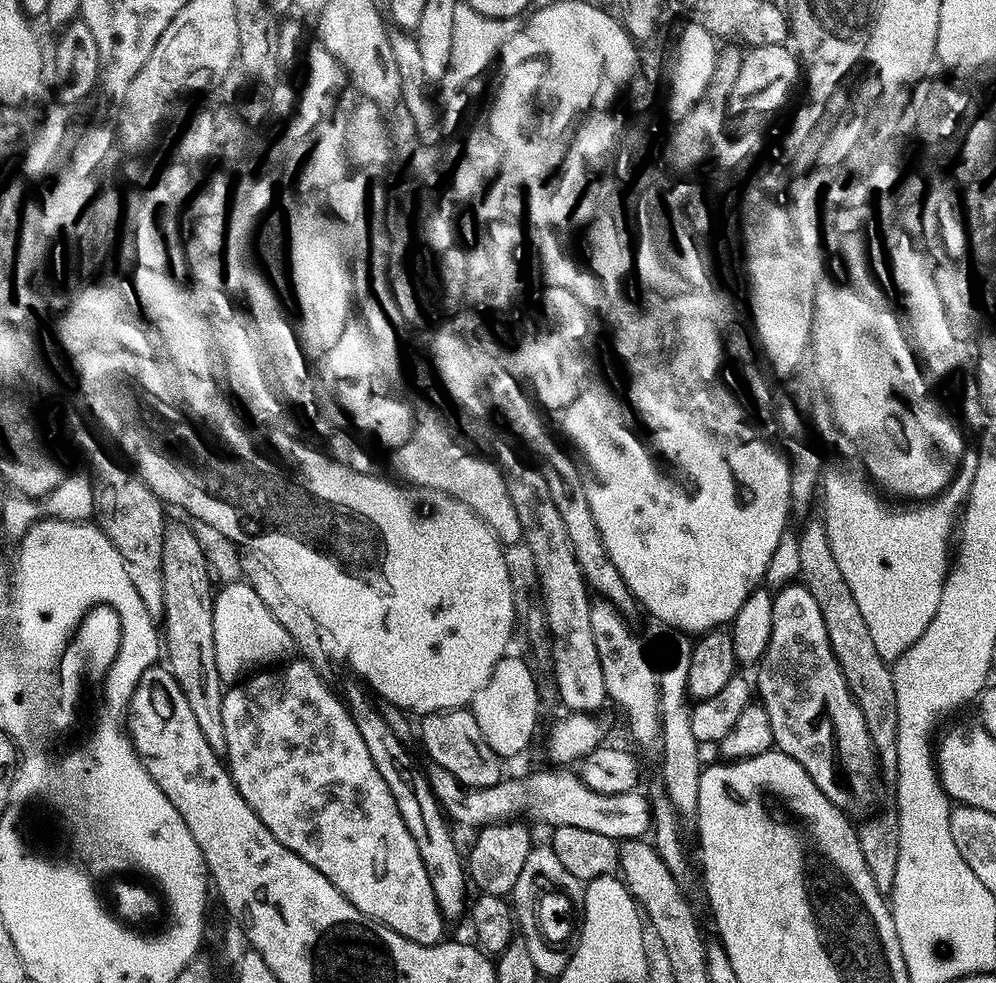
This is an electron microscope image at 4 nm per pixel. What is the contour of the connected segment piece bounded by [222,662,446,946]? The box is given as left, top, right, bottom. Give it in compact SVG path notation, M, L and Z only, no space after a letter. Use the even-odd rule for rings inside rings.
M292 662L279 670L264 670L243 682L229 687L224 693L224 705L222 706L222 723L226 725L226 764L232 774L232 781L238 786L242 798L262 818L262 822L298 858L310 862L314 870L320 873L331 882L337 890L357 908L362 915L377 925L394 930L402 934L415 944L422 946L434 946L445 939L444 927L446 921L438 902L434 898L434 886L430 882L430 874L422 862L422 854L418 854L418 846L406 830L406 822L402 822L402 814L398 814L398 802L394 802L394 794L390 794L390 786L382 782L382 774L378 774L378 766L374 766L374 758L370 758L370 750L366 750L366 742L362 742L362 734L358 734L358 726L354 726L352 716L348 712L348 705L344 703L339 695L336 696L328 689L329 681L316 673L311 666L305 662Z

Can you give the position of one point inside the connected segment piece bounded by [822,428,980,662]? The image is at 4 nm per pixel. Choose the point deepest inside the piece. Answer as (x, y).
(896, 563)

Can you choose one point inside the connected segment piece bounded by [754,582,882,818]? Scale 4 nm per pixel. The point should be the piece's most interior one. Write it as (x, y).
(815, 719)

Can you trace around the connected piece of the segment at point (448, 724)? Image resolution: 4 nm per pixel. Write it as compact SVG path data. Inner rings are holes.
M456 709L452 712L429 713L421 720L420 736L430 761L435 767L452 774L461 785L471 789L488 789L500 784L501 757L498 757L478 729L477 720L467 709Z

